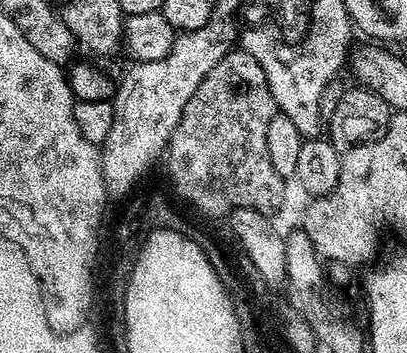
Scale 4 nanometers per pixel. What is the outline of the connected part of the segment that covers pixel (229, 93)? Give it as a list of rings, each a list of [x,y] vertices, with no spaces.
[[[233,48],[228,55],[210,70],[210,76],[198,84],[198,92],[190,96],[178,128],[174,128],[172,139],[168,142],[166,163],[172,186],[193,206],[204,214],[231,215],[240,208],[252,208],[269,216],[284,202],[285,179],[274,172],[270,164],[270,151],[266,149],[266,128],[277,114],[272,89],[268,87],[262,64],[254,60],[245,50]]]

